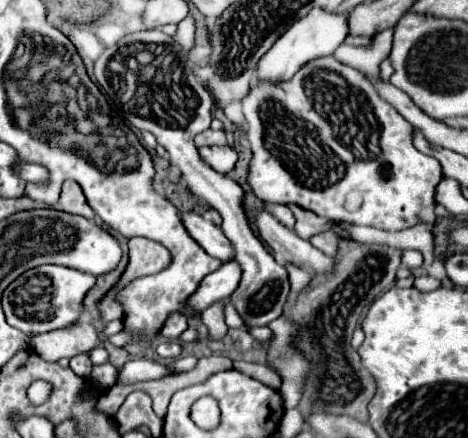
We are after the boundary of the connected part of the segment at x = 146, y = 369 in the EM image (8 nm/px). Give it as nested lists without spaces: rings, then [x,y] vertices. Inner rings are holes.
[[[138,358],[138,360],[130,360],[124,364],[122,372],[118,374],[118,382],[140,382],[140,380],[158,380],[164,376],[172,376],[174,370],[166,364],[160,364],[156,360],[148,360],[148,358]]]

